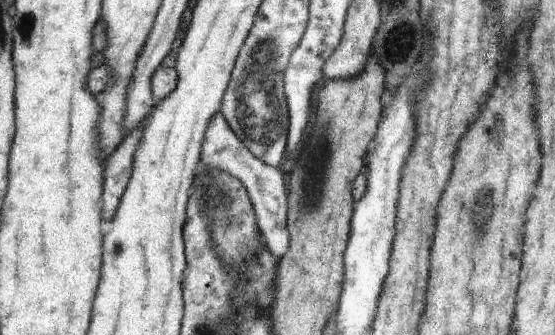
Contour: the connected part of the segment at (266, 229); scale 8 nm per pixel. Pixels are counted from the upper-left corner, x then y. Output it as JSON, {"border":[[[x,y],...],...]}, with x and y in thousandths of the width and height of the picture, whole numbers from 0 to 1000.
{"border":[[[396,328],[375,364],[360,460],[362,496],[382,496],[382,501],[404,507],[404,513],[418,519],[422,531],[429,531],[432,543],[438,543],[461,639],[465,687],[468,687],[476,722],[479,722],[479,740],[497,770],[508,770],[515,758],[519,722],[523,722],[523,701],[517,684],[517,528],[508,513],[508,504],[483,496],[472,478],[465,478],[429,418],[429,409],[422,400],[418,382],[411,376],[411,364],[407,364]]]}

